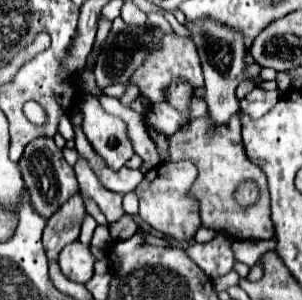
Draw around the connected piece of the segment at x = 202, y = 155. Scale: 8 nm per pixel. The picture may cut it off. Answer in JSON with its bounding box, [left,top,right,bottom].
[170,114,274,240]

